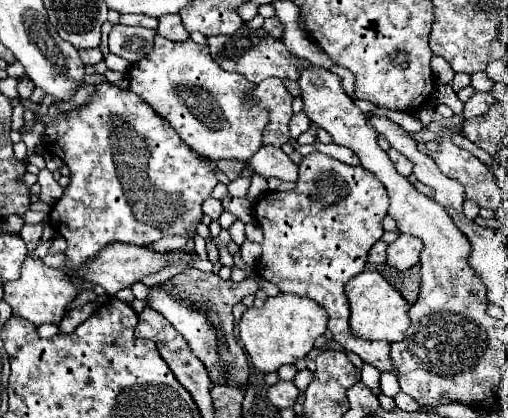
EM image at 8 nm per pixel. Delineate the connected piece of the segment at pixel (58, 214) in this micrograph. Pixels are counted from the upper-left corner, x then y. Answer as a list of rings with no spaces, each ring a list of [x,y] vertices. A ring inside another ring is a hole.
[[[111,82],[95,86],[95,94],[79,108],[65,112],[59,118],[39,116],[35,120],[45,124],[43,146],[47,152],[61,158],[69,168],[69,186],[53,204],[51,226],[67,240],[67,266],[81,268],[83,260],[107,246],[107,242],[131,242],[149,246],[163,236],[195,236],[197,224],[203,218],[201,204],[217,186],[217,176],[209,166],[207,156],[195,154],[179,138],[179,134],[165,122],[143,98],[131,90],[123,90]]]

